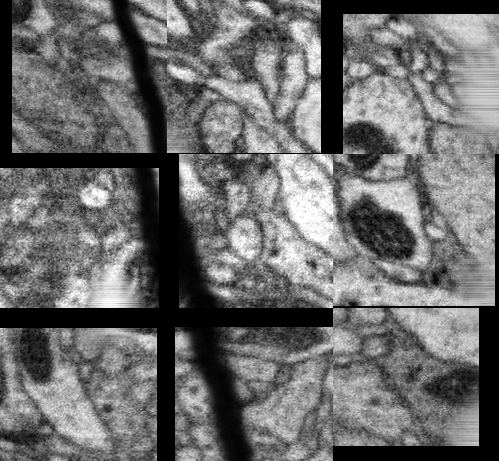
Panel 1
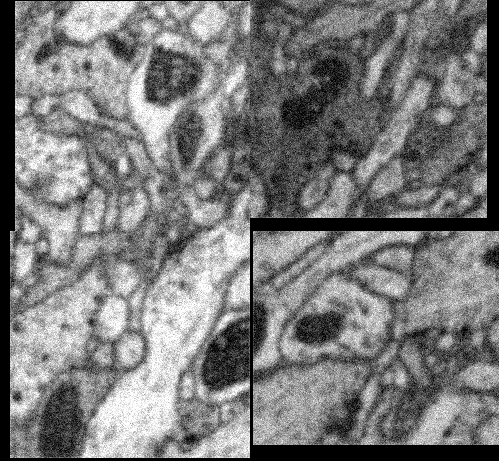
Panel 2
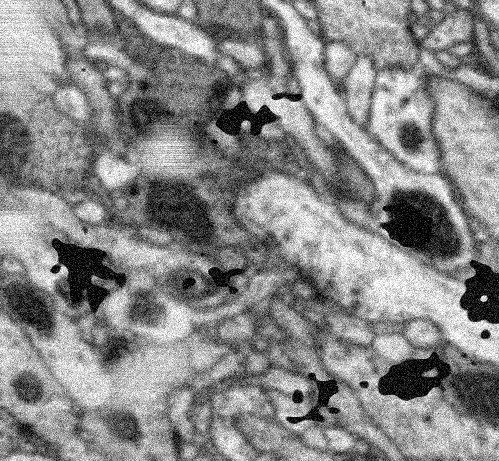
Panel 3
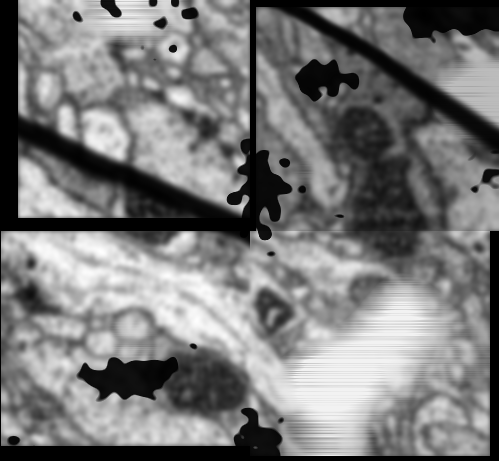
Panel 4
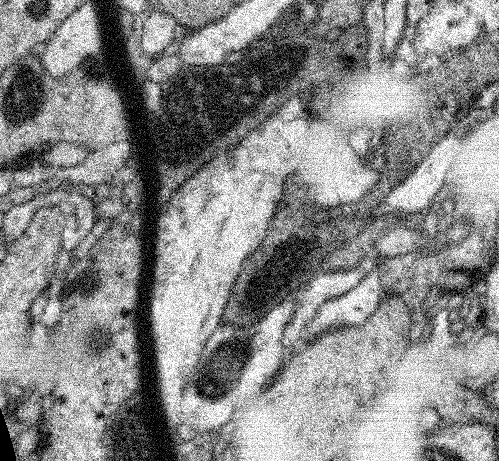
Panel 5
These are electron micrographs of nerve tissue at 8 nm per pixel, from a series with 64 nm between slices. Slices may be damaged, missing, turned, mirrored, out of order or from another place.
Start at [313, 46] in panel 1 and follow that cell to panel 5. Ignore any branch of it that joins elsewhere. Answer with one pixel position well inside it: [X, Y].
[324, 288]

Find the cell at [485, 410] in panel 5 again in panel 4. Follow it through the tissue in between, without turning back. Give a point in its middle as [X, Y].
[206, 63]

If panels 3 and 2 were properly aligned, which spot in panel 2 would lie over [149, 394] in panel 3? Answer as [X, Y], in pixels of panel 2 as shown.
[81, 75]

